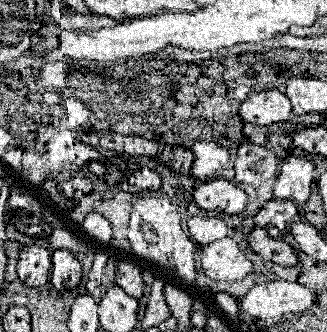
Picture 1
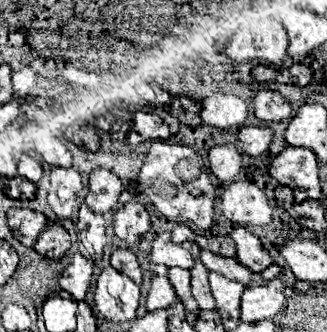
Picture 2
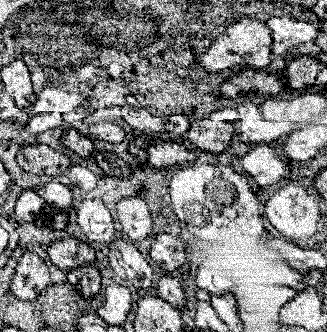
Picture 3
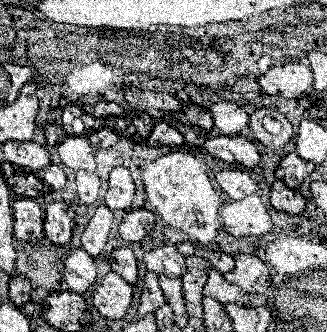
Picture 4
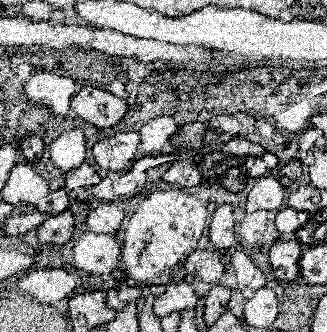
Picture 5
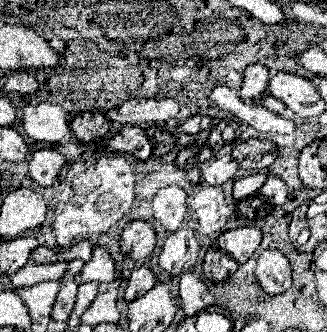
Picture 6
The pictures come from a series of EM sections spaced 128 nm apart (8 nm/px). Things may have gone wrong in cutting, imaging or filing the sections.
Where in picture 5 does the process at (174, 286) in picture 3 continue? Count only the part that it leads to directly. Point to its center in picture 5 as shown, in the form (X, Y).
(216, 302)

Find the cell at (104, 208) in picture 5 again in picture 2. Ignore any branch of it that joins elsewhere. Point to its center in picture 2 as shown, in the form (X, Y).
(226, 164)

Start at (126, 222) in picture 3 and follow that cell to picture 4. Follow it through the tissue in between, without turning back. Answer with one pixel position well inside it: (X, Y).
(122, 190)

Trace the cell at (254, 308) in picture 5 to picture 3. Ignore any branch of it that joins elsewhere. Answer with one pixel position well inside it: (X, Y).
(117, 299)

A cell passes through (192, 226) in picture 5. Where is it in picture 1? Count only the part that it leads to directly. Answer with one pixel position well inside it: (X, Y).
(160, 244)

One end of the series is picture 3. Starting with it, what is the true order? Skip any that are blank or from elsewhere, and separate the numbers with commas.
3, 6, 2, 1, 4, 5

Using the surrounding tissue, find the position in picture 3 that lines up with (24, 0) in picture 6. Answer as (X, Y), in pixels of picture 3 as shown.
(240, 3)

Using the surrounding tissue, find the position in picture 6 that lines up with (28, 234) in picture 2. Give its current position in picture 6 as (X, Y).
(249, 249)

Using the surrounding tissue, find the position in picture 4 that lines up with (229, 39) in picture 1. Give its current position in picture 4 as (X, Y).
(252, 5)

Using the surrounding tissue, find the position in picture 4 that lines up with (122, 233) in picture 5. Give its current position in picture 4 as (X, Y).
(215, 198)

